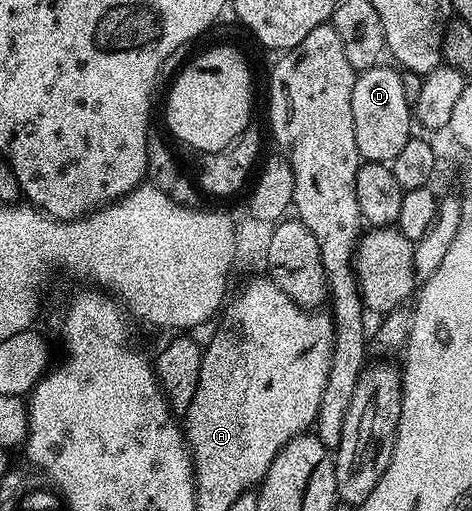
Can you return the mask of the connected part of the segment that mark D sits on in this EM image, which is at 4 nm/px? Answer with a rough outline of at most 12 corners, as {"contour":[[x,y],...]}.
{"contour":[[358,73],[351,120],[362,159],[389,164],[411,136],[400,73]]}

